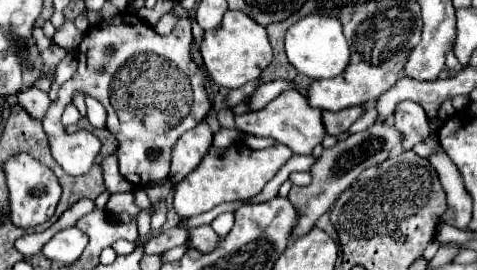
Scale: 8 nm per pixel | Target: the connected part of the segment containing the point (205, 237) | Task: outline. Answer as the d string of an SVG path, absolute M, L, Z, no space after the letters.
M201 225L187 230L189 231L189 237L191 237L191 243L197 251L209 253L219 243L219 235L211 229L211 225Z

